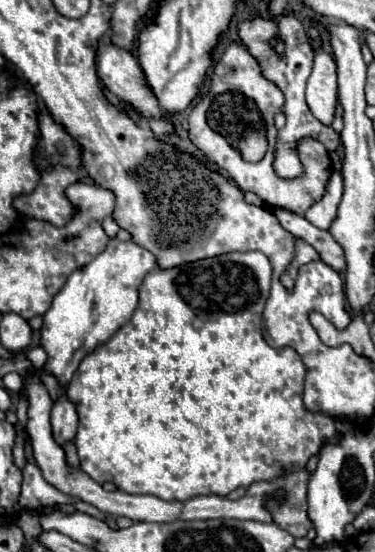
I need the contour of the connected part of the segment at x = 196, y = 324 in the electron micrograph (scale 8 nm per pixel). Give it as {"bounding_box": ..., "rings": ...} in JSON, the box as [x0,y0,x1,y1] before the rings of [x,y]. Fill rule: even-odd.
{"bounding_box":[66,253,340,501],"rings":[[[226,253],[212,259],[194,263],[192,267],[174,267],[174,269],[154,269],[142,281],[138,289],[138,307],[132,319],[120,327],[104,349],[96,349],[84,357],[72,381],[66,387],[66,397],[76,405],[80,423],[76,433],[76,449],[80,457],[80,469],[90,475],[96,483],[114,483],[120,491],[126,493],[148,493],[158,499],[178,499],[186,501],[194,495],[228,495],[238,487],[250,487],[254,481],[274,481],[294,469],[302,469],[306,461],[316,455],[326,439],[338,439],[340,433],[334,427],[330,415],[312,415],[302,403],[304,389],[304,363],[292,347],[270,347],[262,337],[262,311],[270,295],[270,275],[272,267],[264,253]]]}

